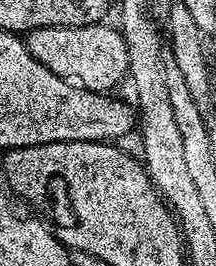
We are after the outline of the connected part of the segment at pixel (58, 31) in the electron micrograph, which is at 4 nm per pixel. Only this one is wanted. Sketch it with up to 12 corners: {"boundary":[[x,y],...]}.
{"boundary":[[107,23],[26,34],[33,57],[63,79],[110,92],[128,69]]}

